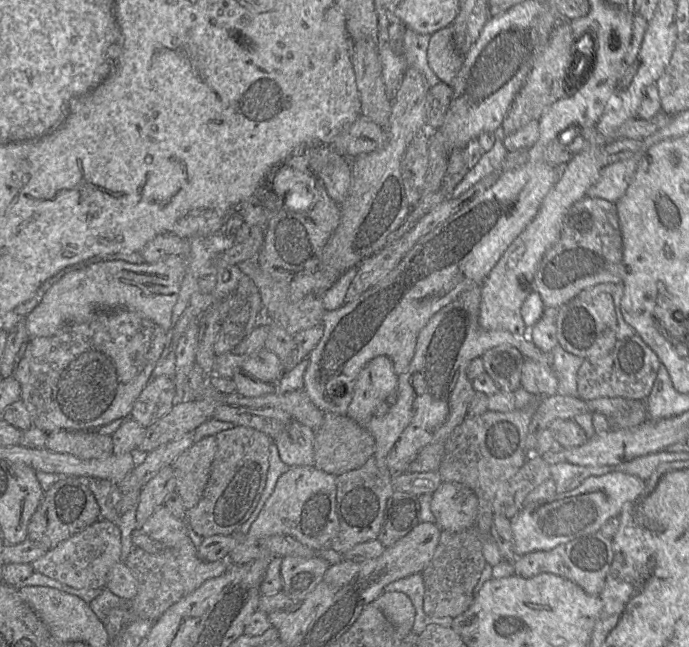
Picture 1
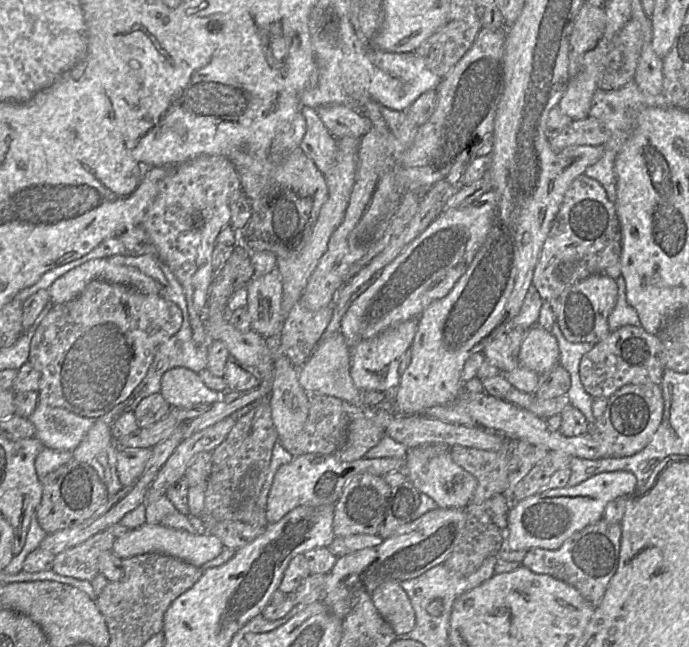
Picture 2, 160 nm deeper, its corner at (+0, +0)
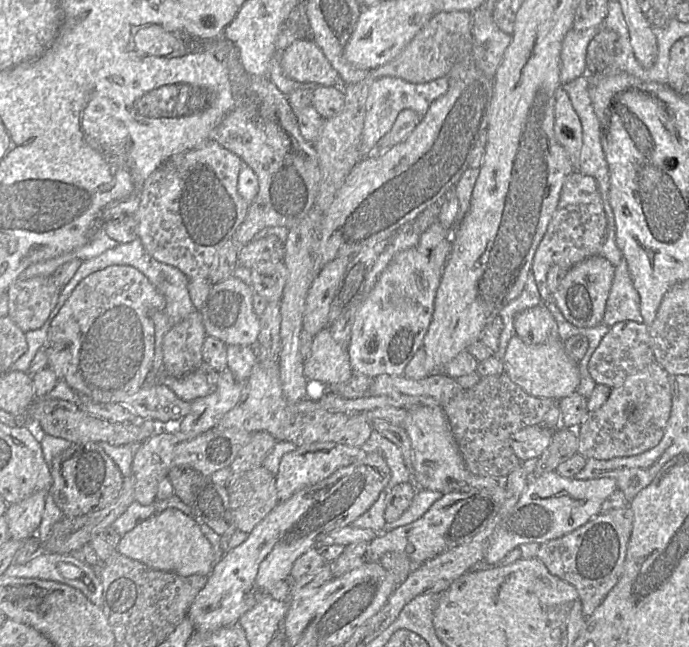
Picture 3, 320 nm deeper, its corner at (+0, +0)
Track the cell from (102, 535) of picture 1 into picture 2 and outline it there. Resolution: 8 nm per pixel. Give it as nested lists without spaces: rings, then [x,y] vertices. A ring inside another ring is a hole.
[[[108,530],[98,532],[84,542],[65,549],[57,554],[53,561],[53,570],[61,576],[73,577],[79,580],[91,581],[99,572],[98,558],[104,551],[112,550],[115,537]]]

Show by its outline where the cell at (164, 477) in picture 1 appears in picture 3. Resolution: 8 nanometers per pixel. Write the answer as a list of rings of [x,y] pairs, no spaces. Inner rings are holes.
[[[257,359],[255,366],[249,378],[243,383],[242,394],[237,404],[228,411],[218,422],[216,427],[236,428],[251,433],[257,431],[266,431],[270,433],[277,441],[288,441],[295,444],[296,447],[313,442],[336,442],[351,447],[361,447],[369,438],[372,427],[370,420],[363,414],[347,414],[341,412],[330,412],[321,407],[317,400],[305,398],[295,403],[289,402],[283,393],[279,378],[279,366],[277,363],[277,375],[270,375]]]

